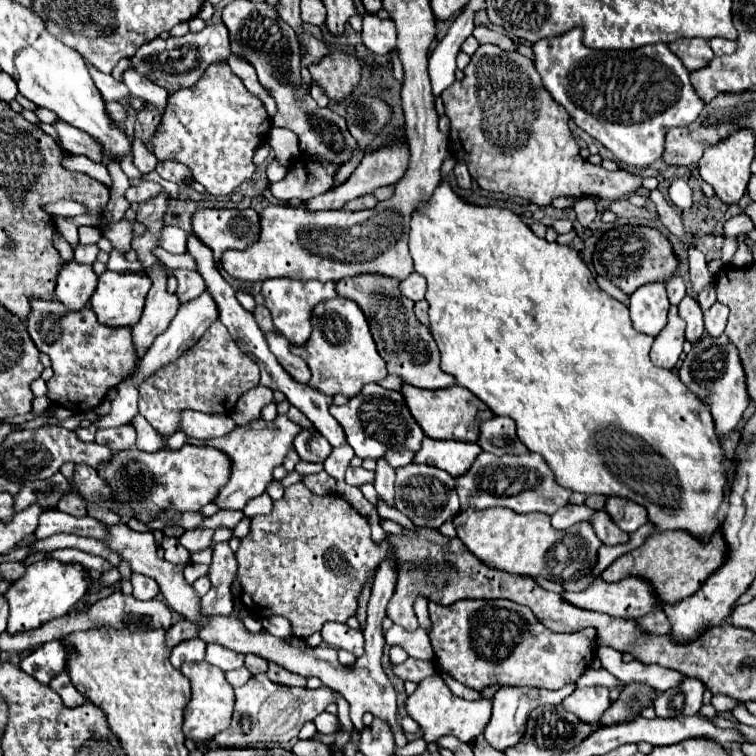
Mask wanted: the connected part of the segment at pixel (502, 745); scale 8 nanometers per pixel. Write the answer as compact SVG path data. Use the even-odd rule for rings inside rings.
M502 687L492 697L492 703L494 703L492 719L486 725L484 737L494 749L504 751L506 747L516 745L522 739L524 731L514 721L520 697L522 697L522 689L520 687Z

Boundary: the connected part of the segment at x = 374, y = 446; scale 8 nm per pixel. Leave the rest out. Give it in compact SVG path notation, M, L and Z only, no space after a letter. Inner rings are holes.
M366 385L346 405L340 405L340 407L332 405L330 413L344 427L348 445L362 459L366 459L366 457L380 459L388 449L418 451L420 443L424 439L424 431L416 423L416 419L412 419L412 413L408 411L408 407L404 403L404 395L398 391L384 389L380 385Z

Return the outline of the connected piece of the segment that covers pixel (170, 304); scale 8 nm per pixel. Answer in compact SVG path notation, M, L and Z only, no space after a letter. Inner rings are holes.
M156 263L156 267L150 267L146 271L152 279L152 289L146 297L146 307L142 313L142 319L132 327L132 337L138 355L142 357L146 349L152 345L156 335L168 327L168 323L174 319L180 307L180 301L176 294L166 291L166 281L172 275L172 271L164 263Z

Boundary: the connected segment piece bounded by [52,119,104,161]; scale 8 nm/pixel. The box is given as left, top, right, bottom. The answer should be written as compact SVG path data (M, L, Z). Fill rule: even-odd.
M56 121L52 123L56 133L58 133L58 139L60 139L60 145L68 151L68 153L74 153L74 155L86 155L90 157L92 161L104 161L104 155L102 155L102 149L100 145L88 137L84 131L64 123L64 121Z

